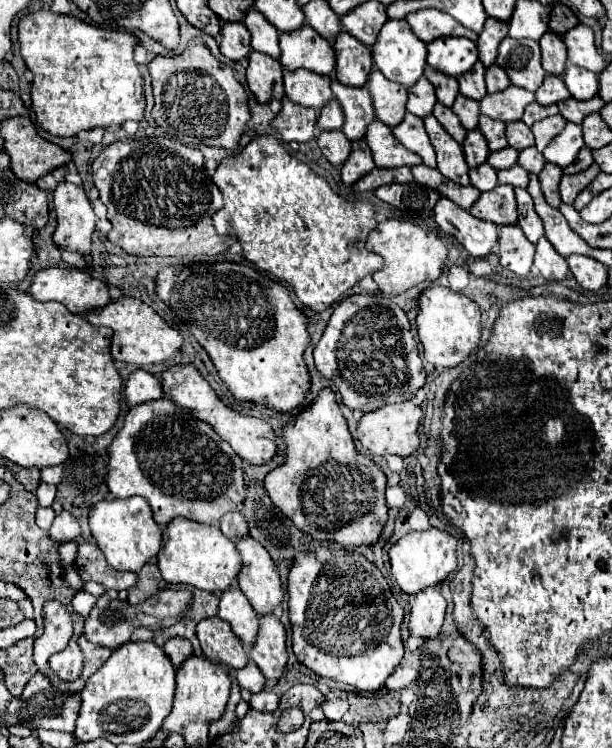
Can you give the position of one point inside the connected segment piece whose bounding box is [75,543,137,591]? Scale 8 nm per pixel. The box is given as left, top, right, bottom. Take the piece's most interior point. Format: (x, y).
(91, 565)

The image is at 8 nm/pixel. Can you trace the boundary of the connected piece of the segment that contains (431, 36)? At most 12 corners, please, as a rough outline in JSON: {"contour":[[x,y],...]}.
{"contour":[[439,9],[407,15],[413,33],[431,43],[455,35],[477,41],[477,33]]}

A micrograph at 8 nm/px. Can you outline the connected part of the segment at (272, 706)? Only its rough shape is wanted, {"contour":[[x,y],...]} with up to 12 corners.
{"contour":[[261,691],[249,705],[257,711],[271,713],[279,707],[273,691]]}

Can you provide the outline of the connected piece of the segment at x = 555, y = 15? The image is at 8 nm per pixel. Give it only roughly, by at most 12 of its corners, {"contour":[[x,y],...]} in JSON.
{"contour":[[563,3],[551,9],[551,31],[565,35],[579,25],[577,15]]}

